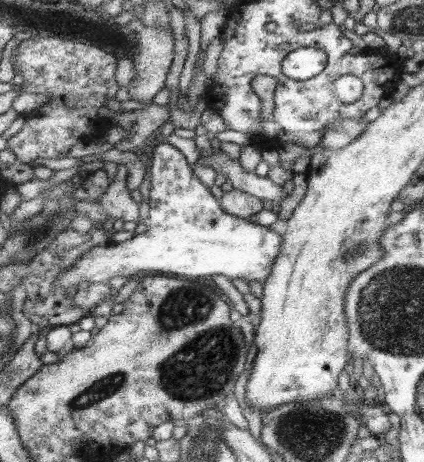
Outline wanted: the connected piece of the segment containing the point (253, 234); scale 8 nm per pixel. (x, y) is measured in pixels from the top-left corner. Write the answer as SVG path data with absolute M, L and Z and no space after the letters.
M161 141L156 143L150 151L151 190L150 216L142 232L135 233L129 241L124 243L102 245L94 247L81 255L68 269L61 271L55 281L55 289L78 288L79 284L86 281L85 285L110 281L113 277L125 275L127 279L140 277L145 274L163 274L170 277L202 280L212 275L226 275L230 279L244 279L247 283L266 281L272 271L274 260L282 250L284 239L270 227L250 223L248 219L238 218L226 214L220 209L218 199L208 191L208 187L192 173L186 157L169 143Z

